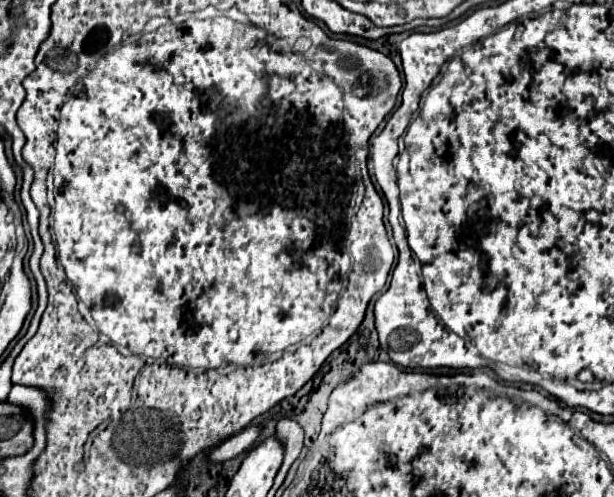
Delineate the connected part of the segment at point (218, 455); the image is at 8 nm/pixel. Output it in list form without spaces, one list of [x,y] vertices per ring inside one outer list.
[[[248,427],[246,431],[230,437],[218,449],[214,449],[212,455],[210,455],[210,459],[212,461],[226,461],[226,459],[232,459],[232,457],[248,451],[254,445],[258,433],[260,433],[260,427]]]

